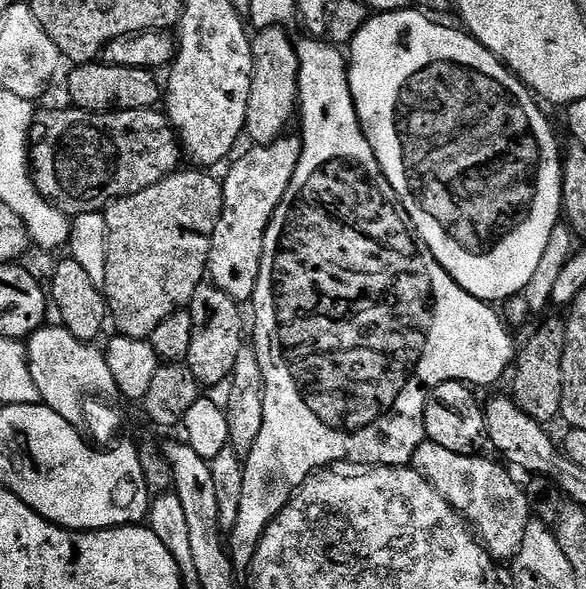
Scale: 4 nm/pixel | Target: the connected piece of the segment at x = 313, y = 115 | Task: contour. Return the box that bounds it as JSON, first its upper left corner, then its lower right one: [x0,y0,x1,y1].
[231,37,518,549]

